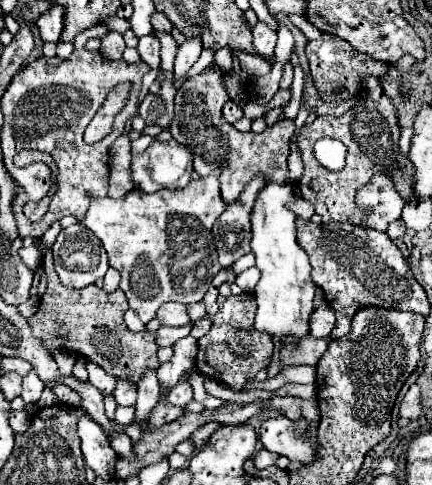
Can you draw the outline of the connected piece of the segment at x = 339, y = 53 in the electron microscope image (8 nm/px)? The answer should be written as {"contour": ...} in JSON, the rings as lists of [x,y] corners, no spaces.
{"contour":[[[323,33],[319,39],[309,41],[305,47],[307,59],[309,59],[309,69],[311,69],[311,79],[313,85],[317,87],[319,97],[329,103],[329,101],[347,101],[353,99],[361,91],[361,83],[367,75],[383,77],[387,73],[387,63],[377,61],[365,53],[357,53],[349,43],[345,43],[339,37]]]}

